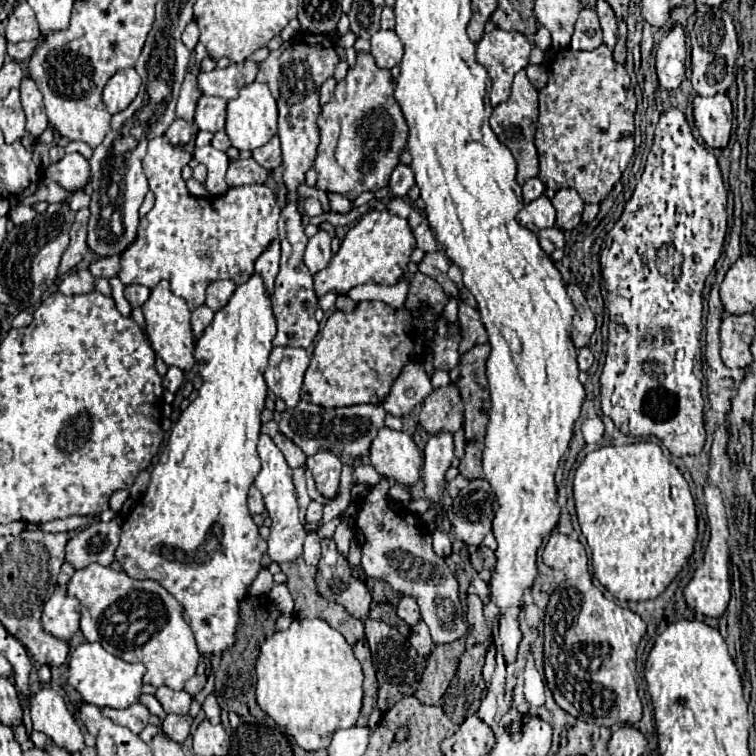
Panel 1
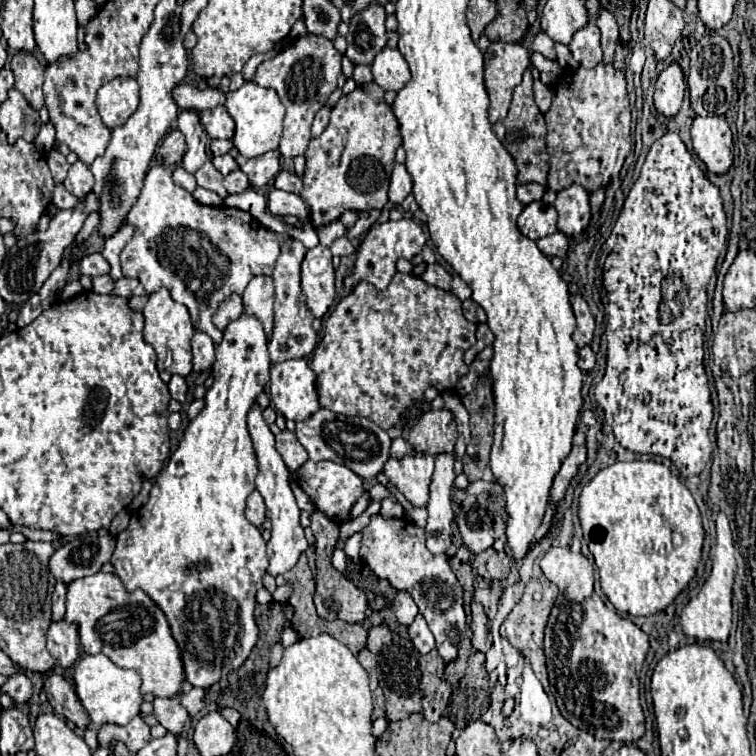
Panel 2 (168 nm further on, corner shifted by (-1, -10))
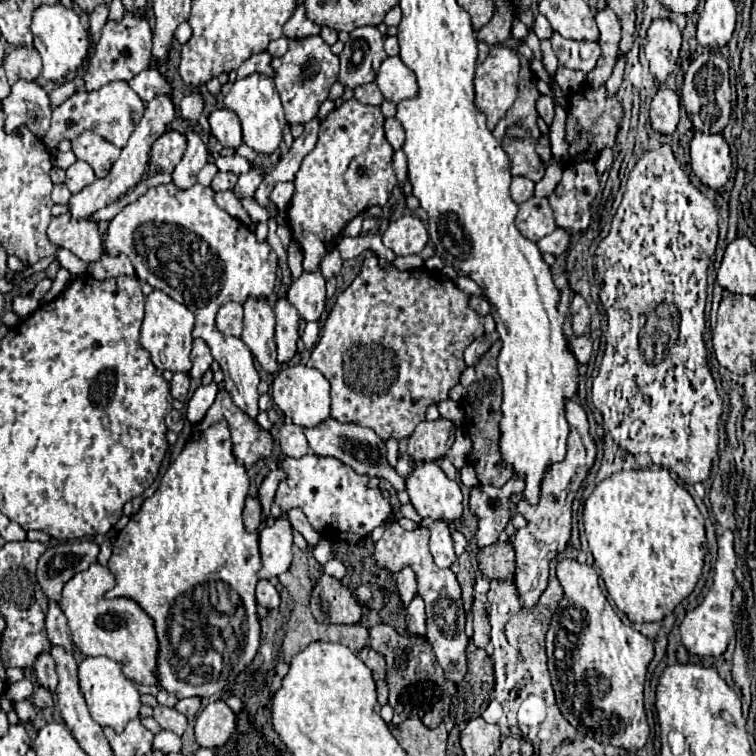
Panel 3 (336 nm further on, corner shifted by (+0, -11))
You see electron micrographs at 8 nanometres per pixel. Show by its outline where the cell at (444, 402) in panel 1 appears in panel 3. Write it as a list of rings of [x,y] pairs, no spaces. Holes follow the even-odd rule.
[[[438,418],[434,422],[424,420],[416,426],[414,434],[408,438],[408,456],[414,462],[434,462],[442,460],[454,442],[454,424],[450,420]]]

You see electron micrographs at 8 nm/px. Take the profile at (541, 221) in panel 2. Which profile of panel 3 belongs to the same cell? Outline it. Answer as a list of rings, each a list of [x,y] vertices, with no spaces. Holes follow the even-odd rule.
[[[532,196],[530,200],[522,202],[516,214],[516,228],[532,242],[538,242],[540,238],[554,232],[556,224],[548,198]]]

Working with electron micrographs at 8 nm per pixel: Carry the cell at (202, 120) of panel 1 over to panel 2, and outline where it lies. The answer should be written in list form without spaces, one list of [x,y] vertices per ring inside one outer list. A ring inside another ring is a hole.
[[[225,107],[207,109],[201,113],[201,125],[211,139],[231,139],[235,123]]]

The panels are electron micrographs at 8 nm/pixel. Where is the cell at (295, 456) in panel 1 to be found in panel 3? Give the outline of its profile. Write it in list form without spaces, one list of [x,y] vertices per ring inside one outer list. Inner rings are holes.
[[[284,424],[284,426],[278,430],[276,440],[278,440],[280,450],[282,450],[284,456],[302,458],[304,454],[310,452],[310,446],[308,446],[308,440],[306,440],[306,436],[304,436],[302,426]]]

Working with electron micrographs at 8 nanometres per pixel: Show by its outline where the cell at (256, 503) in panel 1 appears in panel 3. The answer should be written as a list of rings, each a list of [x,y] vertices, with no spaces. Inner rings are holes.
[[[246,498],[246,506],[244,506],[244,528],[248,532],[256,532],[260,528],[260,522],[262,522],[260,502],[256,498]]]

